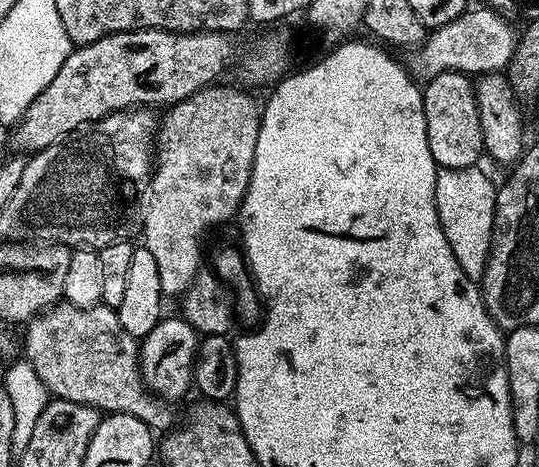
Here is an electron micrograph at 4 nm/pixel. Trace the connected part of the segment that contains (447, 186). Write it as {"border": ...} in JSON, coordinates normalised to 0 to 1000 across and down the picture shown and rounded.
{"border":[[[889,353],[855,362],[826,358],[807,370],[807,437],[826,516],[833,516],[840,550],[848,550],[848,567],[855,567],[859,582],[883,602],[894,600],[907,559],[922,407],[920,394],[911,394],[909,379],[892,360]]]}

